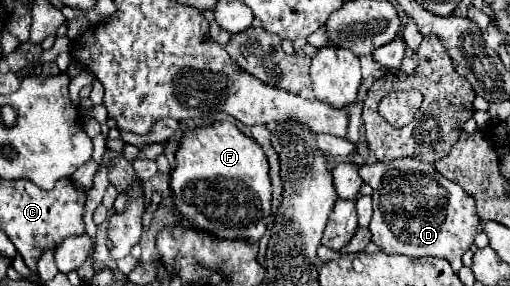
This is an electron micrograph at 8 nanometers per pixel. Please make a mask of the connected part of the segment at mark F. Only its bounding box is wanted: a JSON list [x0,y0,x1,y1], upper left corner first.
[171,122,273,242]

